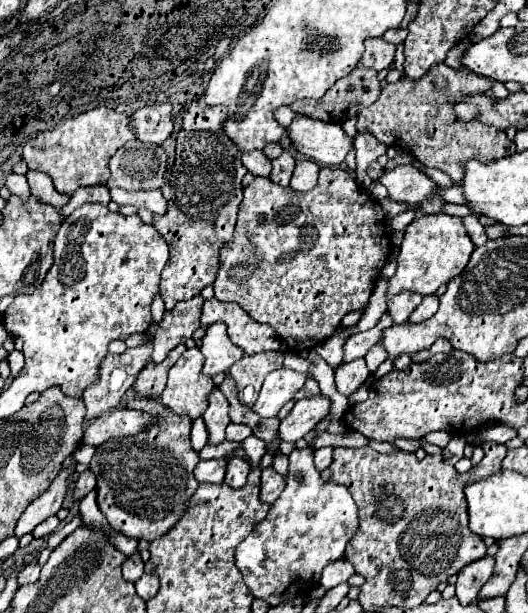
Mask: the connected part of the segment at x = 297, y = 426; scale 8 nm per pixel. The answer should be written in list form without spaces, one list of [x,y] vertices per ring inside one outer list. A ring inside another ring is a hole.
[[[324,393],[310,395],[296,401],[292,411],[280,423],[280,439],[292,443],[302,439],[308,431],[314,429],[318,421],[322,421],[328,415],[330,403],[332,401]]]

